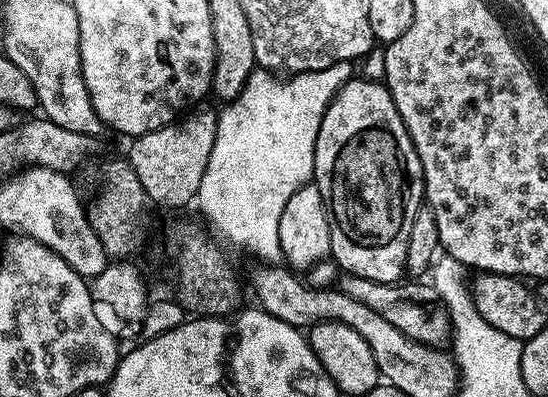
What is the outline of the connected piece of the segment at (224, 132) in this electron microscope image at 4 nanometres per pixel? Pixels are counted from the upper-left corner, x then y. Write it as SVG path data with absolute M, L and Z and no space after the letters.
M344 60L321 72L299 72L292 78L255 70L239 95L220 109L214 149L195 199L214 233L258 256L258 261L282 259L279 214L291 194L313 180L315 142L323 114L340 88L354 79L353 68Z

